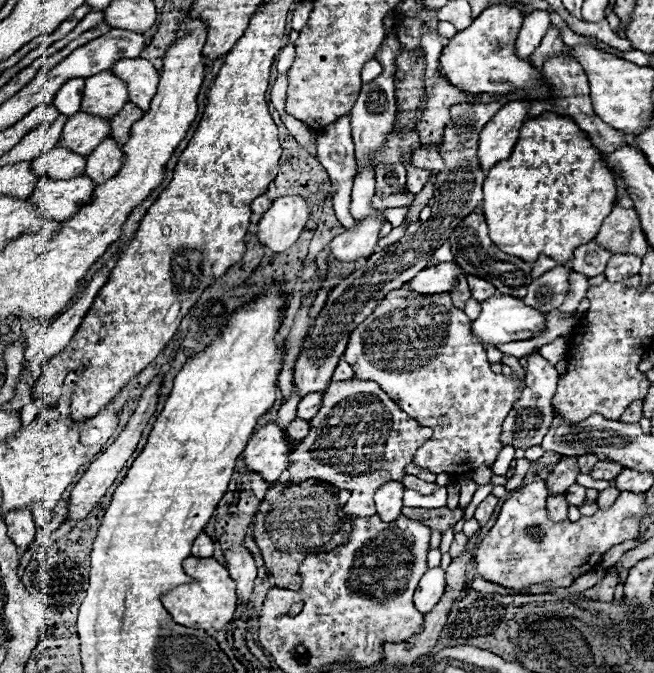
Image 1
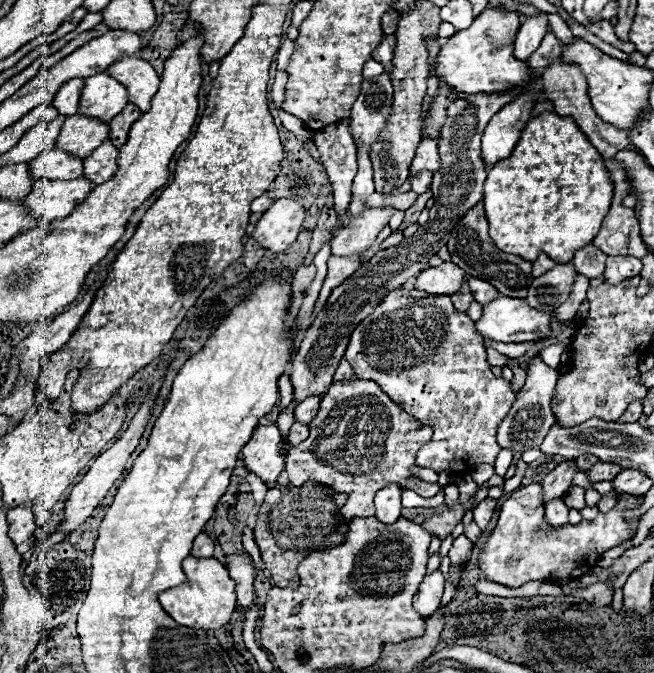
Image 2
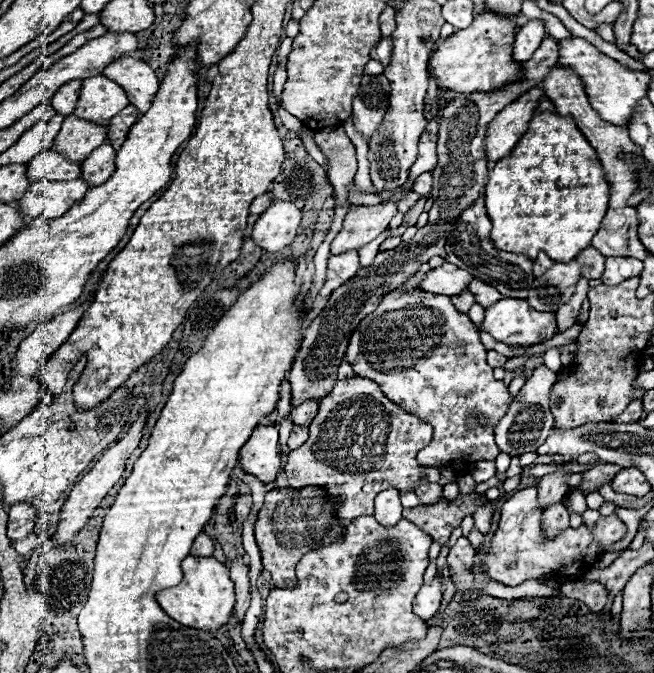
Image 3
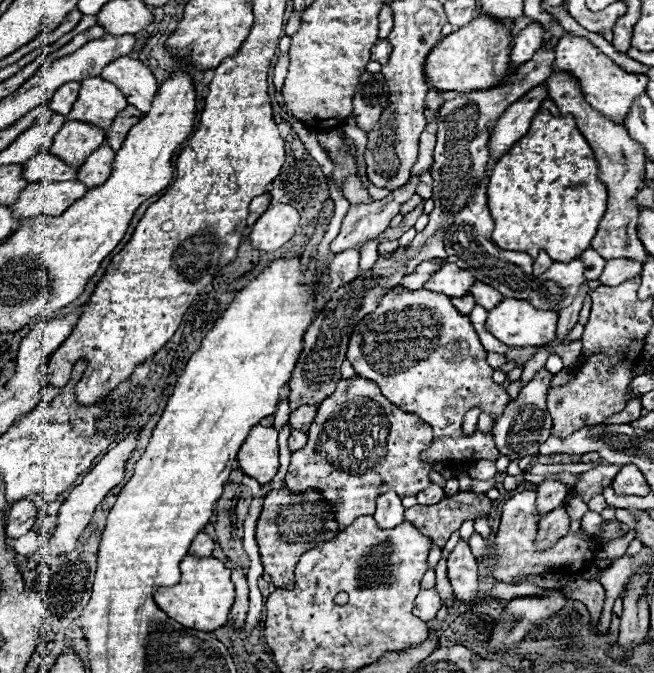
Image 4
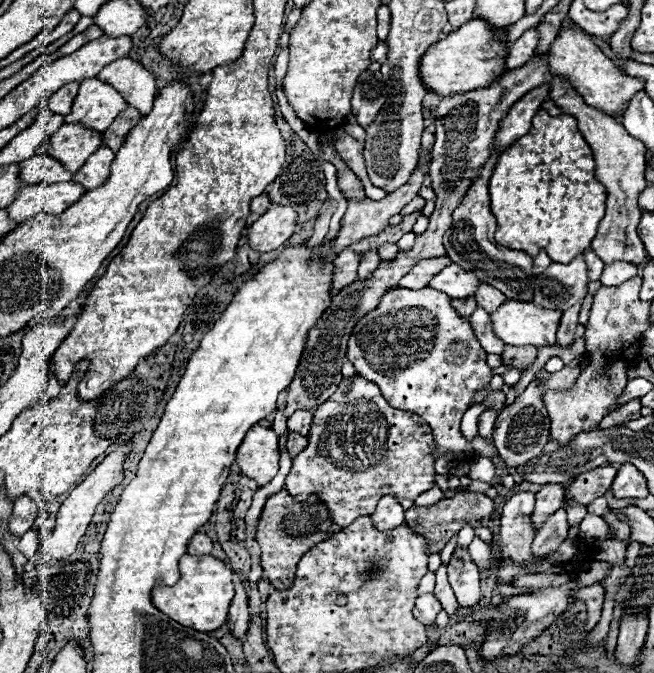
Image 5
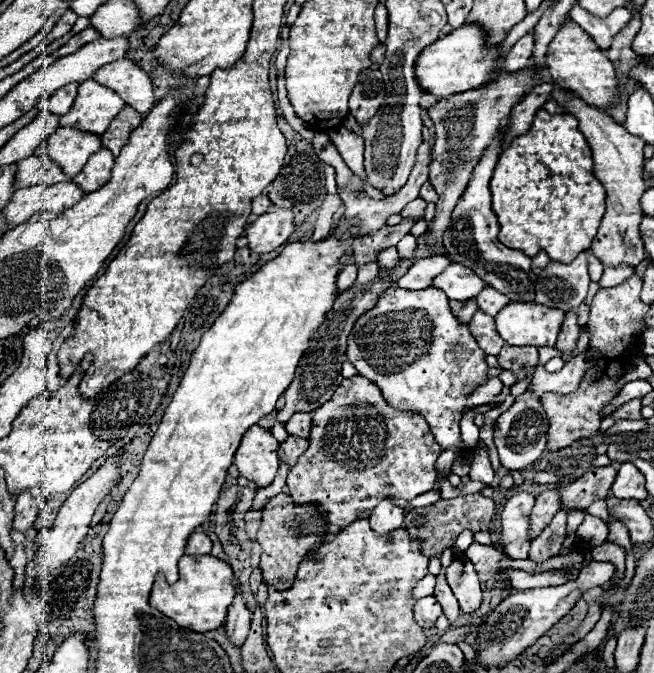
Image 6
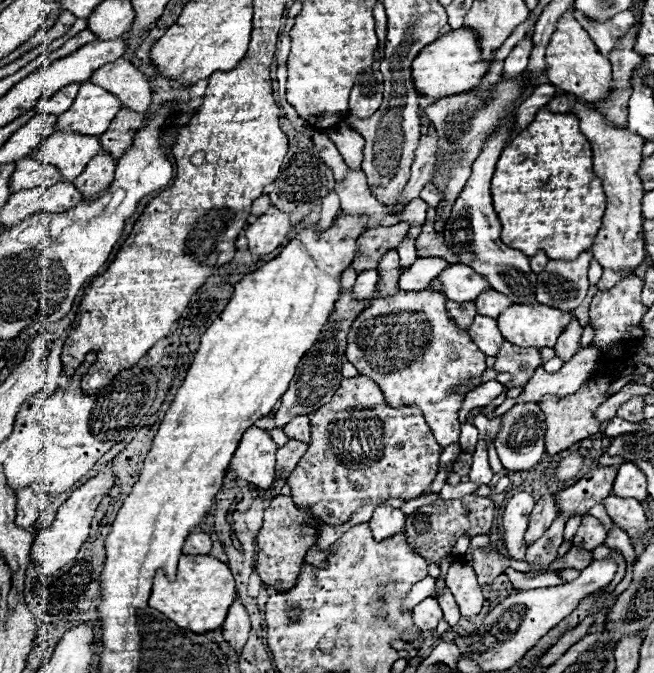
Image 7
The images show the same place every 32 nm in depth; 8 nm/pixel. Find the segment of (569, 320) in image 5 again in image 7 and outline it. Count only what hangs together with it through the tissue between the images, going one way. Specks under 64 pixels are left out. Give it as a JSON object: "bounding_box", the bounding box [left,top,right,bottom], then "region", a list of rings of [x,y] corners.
{"bounding_box":[554,318,582,362],"region":[[[572,318],[568,322],[568,326],[564,328],[564,332],[558,336],[558,342],[554,346],[556,356],[562,358],[564,362],[568,362],[576,354],[576,350],[578,350],[580,336],[582,336],[582,326],[576,322],[576,318]]]}

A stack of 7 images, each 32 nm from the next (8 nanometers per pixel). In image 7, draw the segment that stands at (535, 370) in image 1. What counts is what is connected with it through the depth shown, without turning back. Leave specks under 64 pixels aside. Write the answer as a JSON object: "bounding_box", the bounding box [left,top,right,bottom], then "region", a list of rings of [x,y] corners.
{"bounding_box":[496,402,546,472],"region":[[[516,402],[506,414],[500,416],[502,428],[496,434],[496,450],[500,456],[500,462],[506,470],[520,472],[534,468],[544,454],[544,434],[546,434],[546,420],[544,412],[540,410],[538,402]]]}

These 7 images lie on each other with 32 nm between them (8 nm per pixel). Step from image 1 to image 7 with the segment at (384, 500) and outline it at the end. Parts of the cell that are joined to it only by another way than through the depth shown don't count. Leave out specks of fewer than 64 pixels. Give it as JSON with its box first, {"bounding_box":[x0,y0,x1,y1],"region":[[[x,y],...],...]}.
{"bounding_box":[368,504,406,540],"region":[[[380,504],[374,510],[368,524],[370,524],[370,530],[372,530],[374,538],[382,540],[382,538],[390,538],[396,532],[400,532],[404,528],[404,520],[406,520],[406,514],[400,508]]]}

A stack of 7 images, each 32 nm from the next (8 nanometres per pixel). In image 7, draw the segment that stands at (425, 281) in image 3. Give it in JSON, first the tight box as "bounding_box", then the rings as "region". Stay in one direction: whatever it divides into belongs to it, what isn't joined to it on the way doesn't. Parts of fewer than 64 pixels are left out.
{"bounding_box":[438,264,490,302],"region":[[[450,264],[438,276],[438,282],[444,288],[444,294],[448,296],[448,300],[454,300],[454,302],[472,302],[484,290],[490,288],[488,280],[484,280],[480,274],[472,272],[472,268],[464,264]]]}

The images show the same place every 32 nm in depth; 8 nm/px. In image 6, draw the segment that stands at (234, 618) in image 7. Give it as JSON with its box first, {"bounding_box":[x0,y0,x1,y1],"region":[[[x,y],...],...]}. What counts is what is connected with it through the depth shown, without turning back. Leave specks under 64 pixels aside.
{"bounding_box":[226,588,250,646],"region":[[[240,588],[236,590],[236,598],[232,602],[232,606],[228,608],[228,618],[226,618],[226,634],[228,638],[242,646],[246,636],[248,636],[248,630],[250,630],[250,610],[246,608],[246,602],[244,602],[244,596],[240,592]]]}

